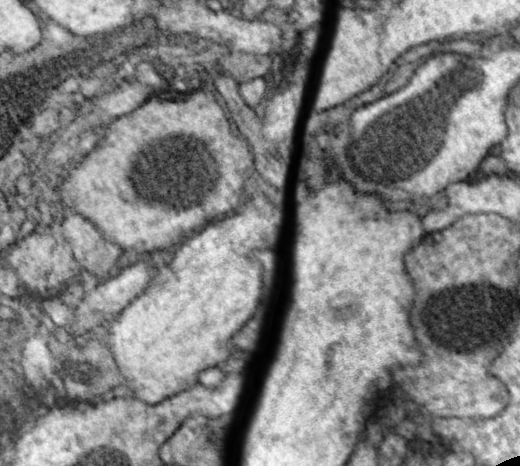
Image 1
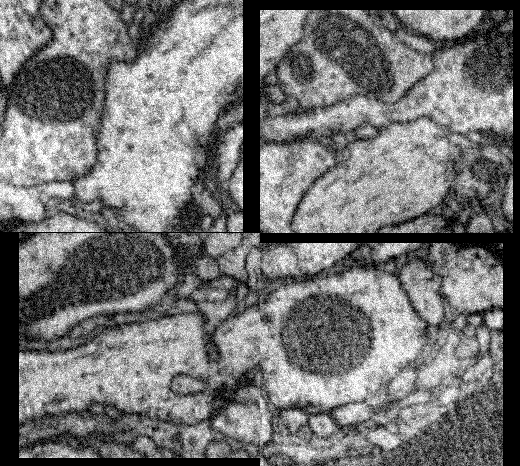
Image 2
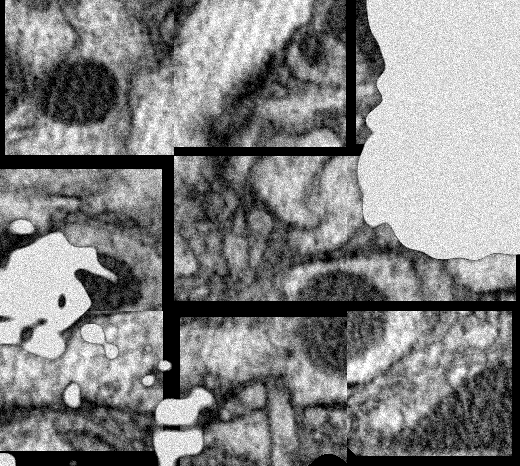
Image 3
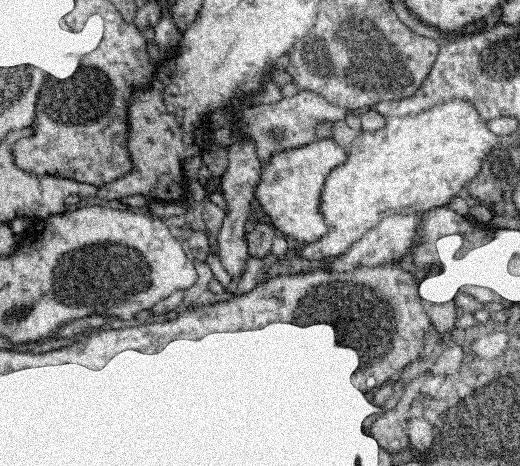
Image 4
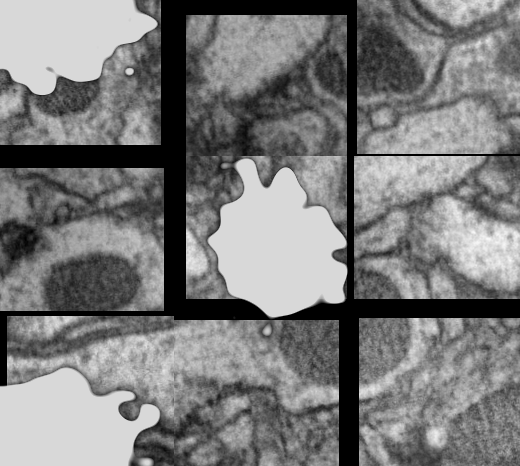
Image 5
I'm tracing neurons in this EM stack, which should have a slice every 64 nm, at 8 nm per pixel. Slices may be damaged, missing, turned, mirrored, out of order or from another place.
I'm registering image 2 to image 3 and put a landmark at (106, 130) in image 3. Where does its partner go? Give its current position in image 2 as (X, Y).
(84, 129)

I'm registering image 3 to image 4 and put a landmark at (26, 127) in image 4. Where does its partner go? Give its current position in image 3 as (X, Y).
(31, 127)

